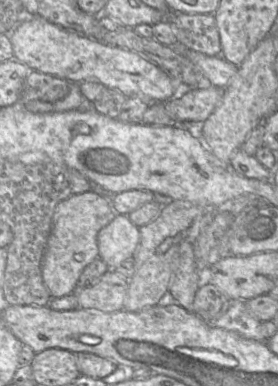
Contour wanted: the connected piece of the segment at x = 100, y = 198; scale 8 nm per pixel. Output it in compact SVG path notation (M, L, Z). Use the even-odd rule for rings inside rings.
M98 188L71 195L56 205L42 260L42 279L52 298L71 294L75 290L83 269L99 257L98 232L115 215L110 196Z

